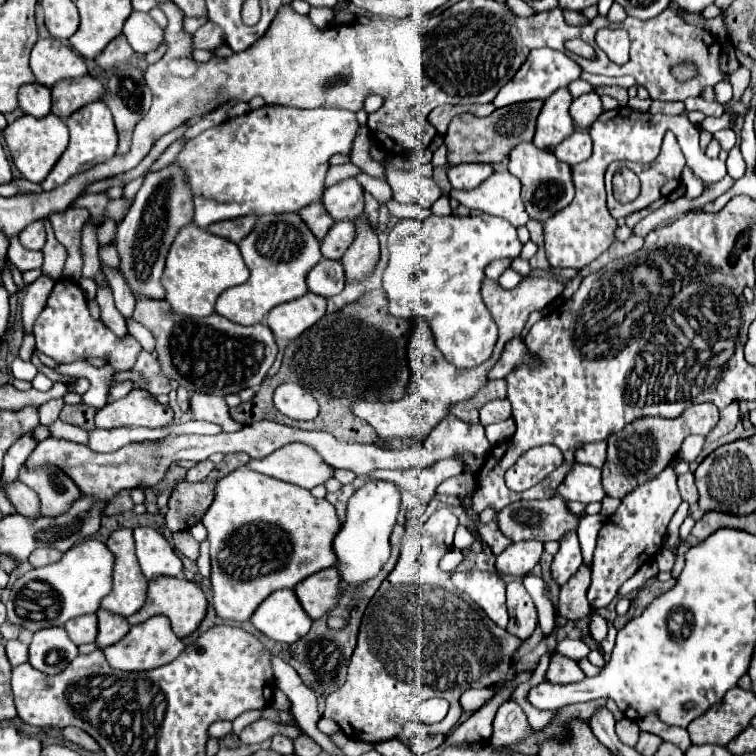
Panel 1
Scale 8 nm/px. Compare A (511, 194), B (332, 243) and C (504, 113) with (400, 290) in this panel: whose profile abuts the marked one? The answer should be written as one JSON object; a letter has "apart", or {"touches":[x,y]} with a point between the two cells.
{"A":{"touches":[501,217]},"B":"apart","C":"apart"}

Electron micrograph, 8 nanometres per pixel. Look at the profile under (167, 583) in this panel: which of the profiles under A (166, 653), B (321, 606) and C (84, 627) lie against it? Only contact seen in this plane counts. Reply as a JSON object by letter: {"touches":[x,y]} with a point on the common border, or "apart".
{"A":{"touches":[169,621]},"B":"apart","C":"apart"}

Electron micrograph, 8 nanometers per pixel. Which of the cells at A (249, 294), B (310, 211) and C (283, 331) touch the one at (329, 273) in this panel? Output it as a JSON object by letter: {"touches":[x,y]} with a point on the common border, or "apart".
{"A":{"touches":[309,271]},"B":"apart","C":{"touches":[318,294]}}

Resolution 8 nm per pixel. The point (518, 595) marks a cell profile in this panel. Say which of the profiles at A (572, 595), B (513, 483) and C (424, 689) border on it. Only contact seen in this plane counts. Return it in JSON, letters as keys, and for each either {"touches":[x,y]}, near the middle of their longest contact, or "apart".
{"A":"apart","B":"apart","C":{"touches":[514,634]}}

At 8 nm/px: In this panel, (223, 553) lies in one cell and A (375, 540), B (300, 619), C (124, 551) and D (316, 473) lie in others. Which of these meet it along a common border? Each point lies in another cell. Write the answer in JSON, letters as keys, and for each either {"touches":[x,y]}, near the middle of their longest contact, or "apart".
{"A":{"touches":[332,543]},"B":{"touches":[266,597]},"C":"apart","D":{"touches":[277,478]}}

